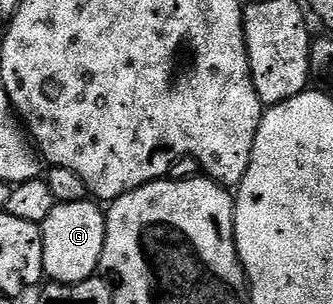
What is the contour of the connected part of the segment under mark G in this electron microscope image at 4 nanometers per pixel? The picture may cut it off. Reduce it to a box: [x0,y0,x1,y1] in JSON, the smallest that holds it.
[43,201,105,283]

